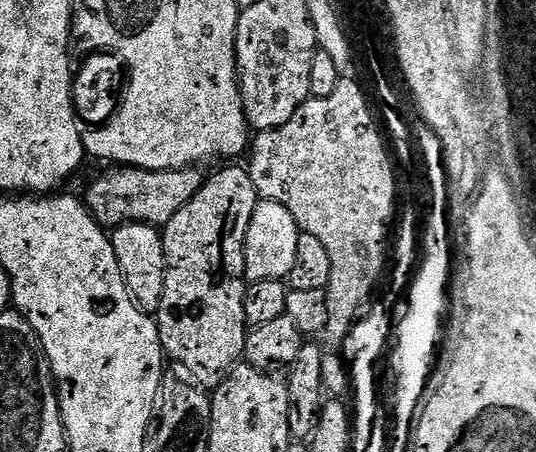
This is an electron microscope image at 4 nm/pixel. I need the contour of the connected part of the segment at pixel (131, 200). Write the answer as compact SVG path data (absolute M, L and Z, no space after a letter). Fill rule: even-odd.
M108 168L101 178L92 182L86 205L92 217L105 228L124 226L127 222L145 222L147 226L163 228L186 205L206 181L203 169L137 170Z

